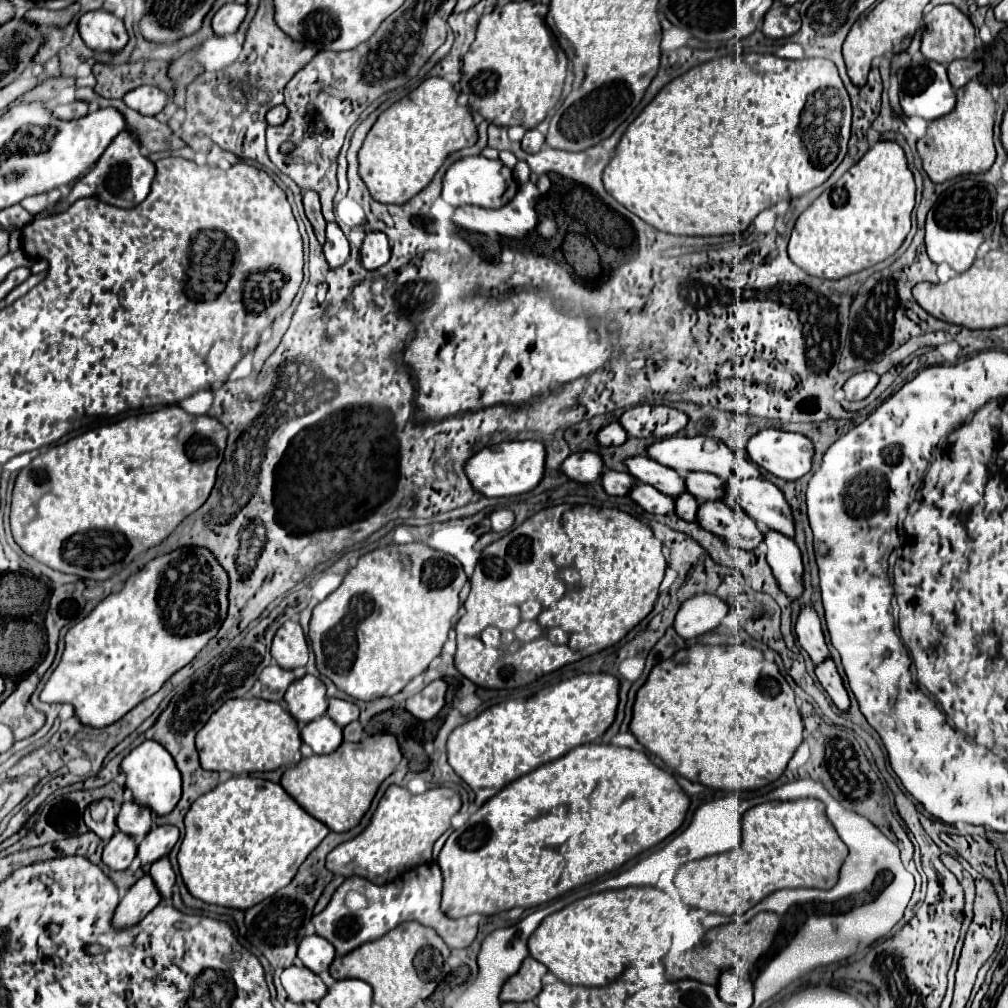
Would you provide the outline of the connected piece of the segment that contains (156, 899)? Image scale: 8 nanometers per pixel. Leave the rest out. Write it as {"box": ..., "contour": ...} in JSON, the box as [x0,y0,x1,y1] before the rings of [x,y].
{"box":[113,876,161,930],"contour":[[[143,876],[141,880],[137,880],[127,894],[123,896],[123,900],[119,902],[115,914],[113,914],[113,926],[117,930],[127,930],[131,926],[135,926],[137,922],[141,922],[157,904],[161,902],[161,896],[151,880],[151,876]]]}

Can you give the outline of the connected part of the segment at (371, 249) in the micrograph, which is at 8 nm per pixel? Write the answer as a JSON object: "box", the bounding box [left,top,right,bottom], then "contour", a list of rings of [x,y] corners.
{"box":[361,232,389,270],"contour":[[[367,232],[361,246],[361,264],[365,270],[377,270],[389,262],[389,242],[383,232]]]}

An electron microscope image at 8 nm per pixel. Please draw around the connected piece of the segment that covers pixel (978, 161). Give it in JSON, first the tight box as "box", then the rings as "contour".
{"box":[917,80,995,182],"contour":[[[977,80],[967,82],[957,90],[955,110],[929,122],[927,134],[917,142],[917,152],[923,160],[923,170],[933,182],[945,182],[959,174],[983,174],[995,162],[993,146],[995,100],[988,88]]]}

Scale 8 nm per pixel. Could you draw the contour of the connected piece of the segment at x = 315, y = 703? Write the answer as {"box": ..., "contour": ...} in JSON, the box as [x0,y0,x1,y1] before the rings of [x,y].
{"box":[285,674,327,724],"contour":[[[305,674],[301,680],[291,682],[289,690],[285,692],[285,702],[297,722],[307,724],[311,720],[317,720],[327,710],[325,684],[317,676]]]}

